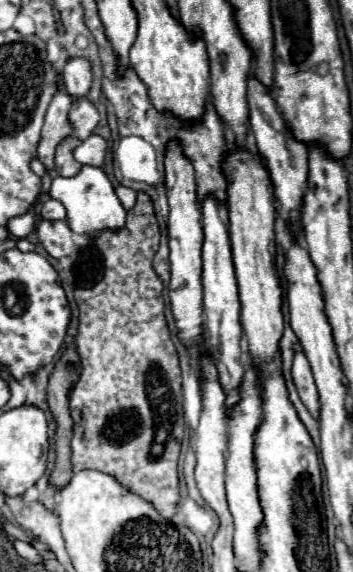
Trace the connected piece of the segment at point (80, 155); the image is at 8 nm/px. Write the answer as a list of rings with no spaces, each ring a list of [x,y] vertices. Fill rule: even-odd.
[[[91,134],[85,142],[75,148],[75,160],[89,166],[101,166],[107,154],[107,142],[99,134]]]

